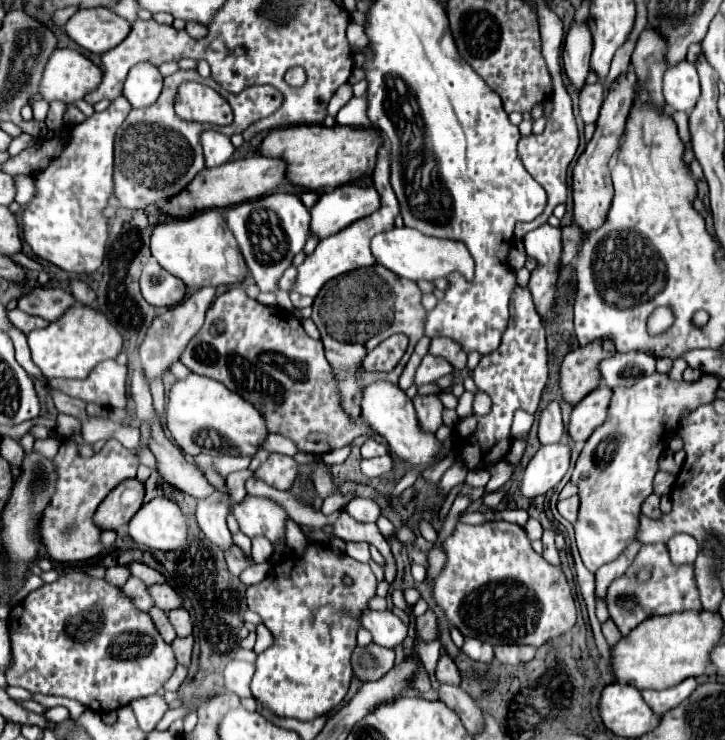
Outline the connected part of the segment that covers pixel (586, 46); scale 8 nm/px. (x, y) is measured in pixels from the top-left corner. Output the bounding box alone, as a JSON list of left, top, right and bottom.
[562,22,592,92]

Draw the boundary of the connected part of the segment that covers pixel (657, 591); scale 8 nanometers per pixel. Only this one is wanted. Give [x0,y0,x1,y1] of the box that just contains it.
[606,544,702,634]

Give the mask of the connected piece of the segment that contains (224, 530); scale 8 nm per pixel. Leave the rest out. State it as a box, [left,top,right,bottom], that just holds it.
[196,490,232,550]

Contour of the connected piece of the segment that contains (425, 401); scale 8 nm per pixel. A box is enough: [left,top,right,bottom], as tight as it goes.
[412,394,444,432]

